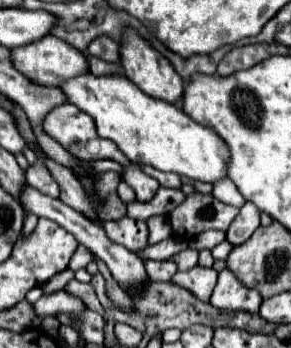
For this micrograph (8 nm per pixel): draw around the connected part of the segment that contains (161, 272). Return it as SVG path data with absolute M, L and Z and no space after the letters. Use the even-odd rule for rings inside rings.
M144 260L146 266L146 274L150 280L170 280L176 272L178 266L172 260Z

